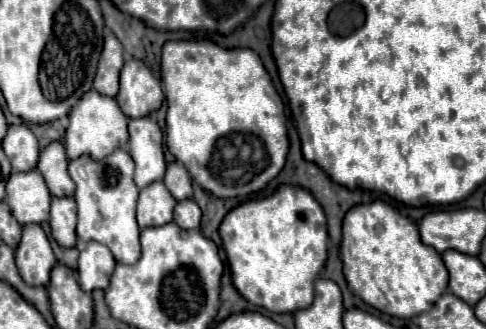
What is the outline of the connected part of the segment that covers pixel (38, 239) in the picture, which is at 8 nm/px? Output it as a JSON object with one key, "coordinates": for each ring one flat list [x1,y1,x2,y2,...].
{"coordinates":[[40,225,24,227,22,241,16,249,16,265,24,283,32,287,44,287,50,281,50,271,56,265,56,257]]}

